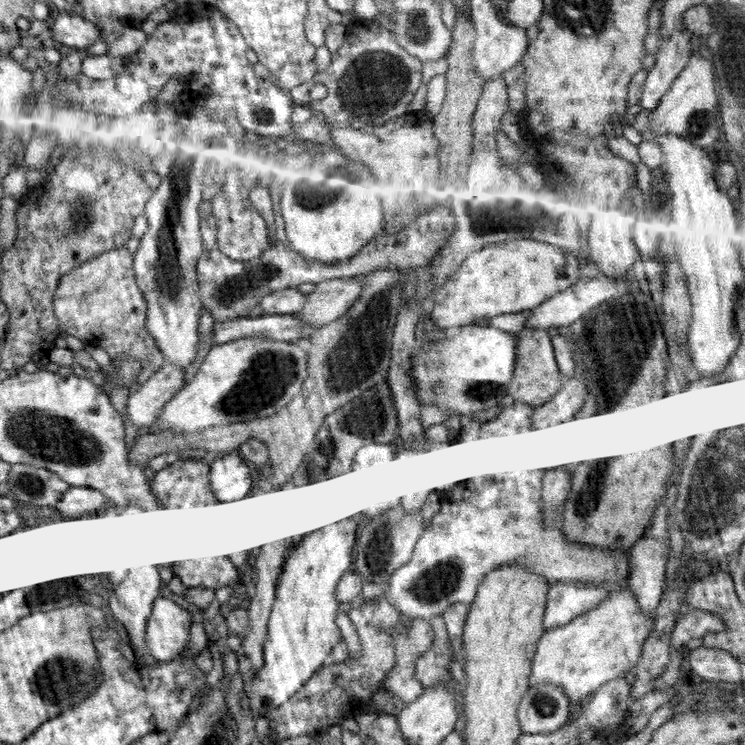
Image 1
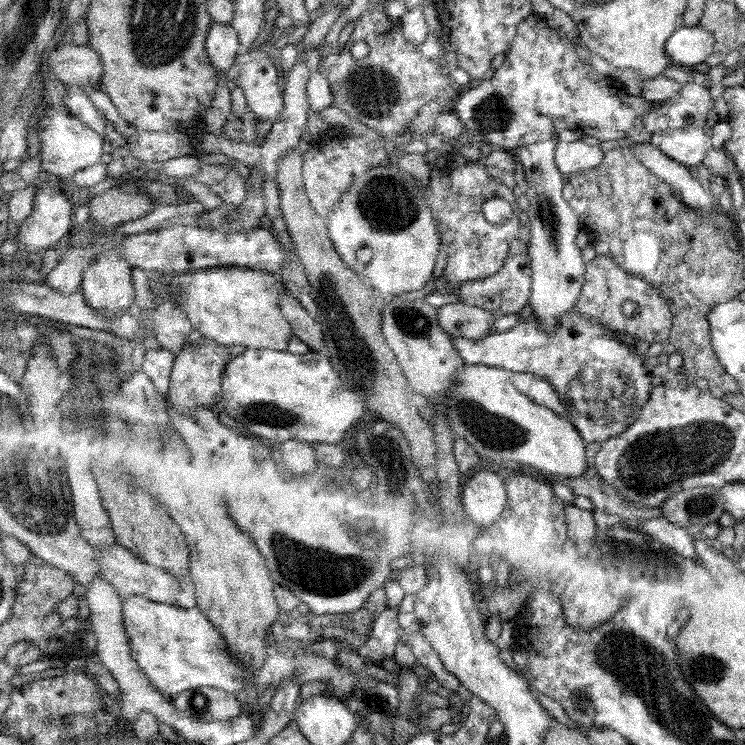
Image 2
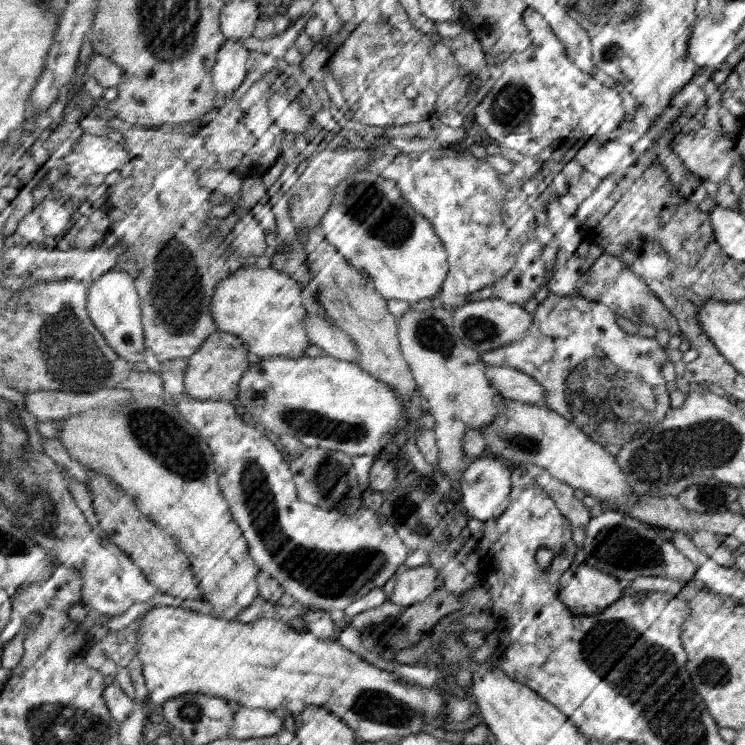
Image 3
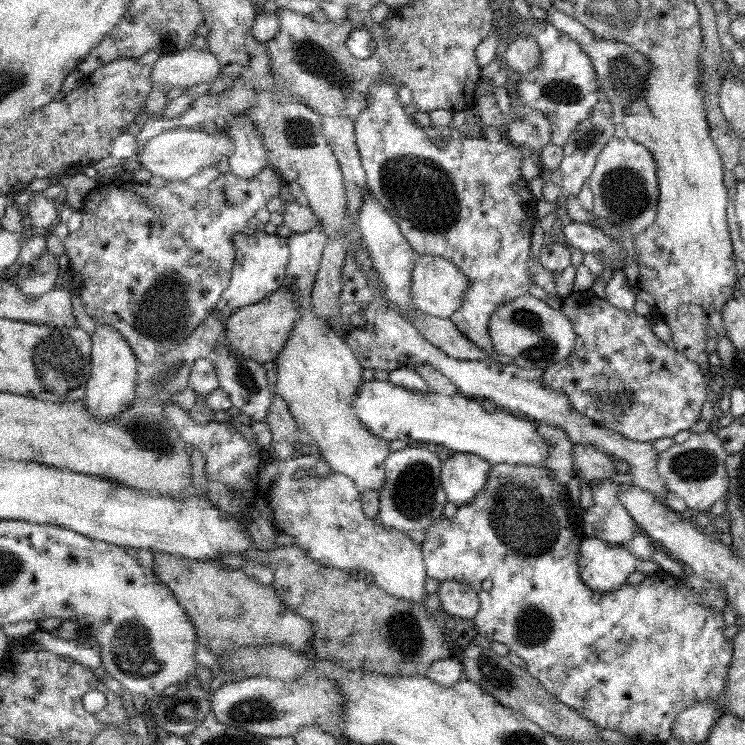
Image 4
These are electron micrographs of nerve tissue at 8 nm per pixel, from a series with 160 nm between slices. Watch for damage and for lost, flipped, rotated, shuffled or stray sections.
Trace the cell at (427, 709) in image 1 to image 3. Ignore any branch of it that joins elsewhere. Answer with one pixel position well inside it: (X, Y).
(323, 736)

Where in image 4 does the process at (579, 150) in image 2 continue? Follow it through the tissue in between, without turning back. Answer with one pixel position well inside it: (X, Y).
(624, 183)

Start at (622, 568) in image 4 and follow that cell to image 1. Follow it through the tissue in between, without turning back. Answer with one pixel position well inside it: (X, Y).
(168, 629)

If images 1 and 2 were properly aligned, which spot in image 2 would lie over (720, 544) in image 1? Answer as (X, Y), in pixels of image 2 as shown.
(26, 528)

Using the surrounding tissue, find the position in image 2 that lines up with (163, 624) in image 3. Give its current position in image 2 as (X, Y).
(171, 626)

